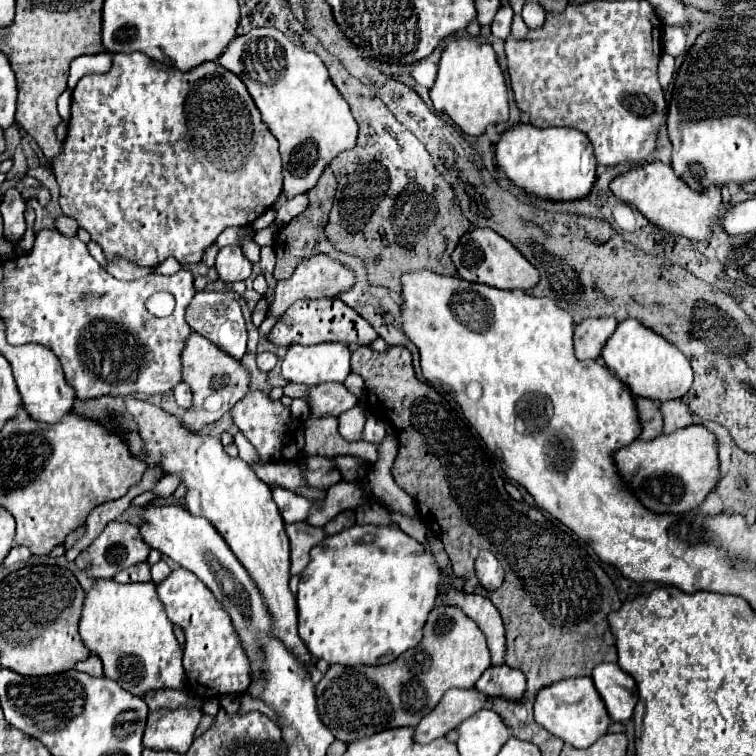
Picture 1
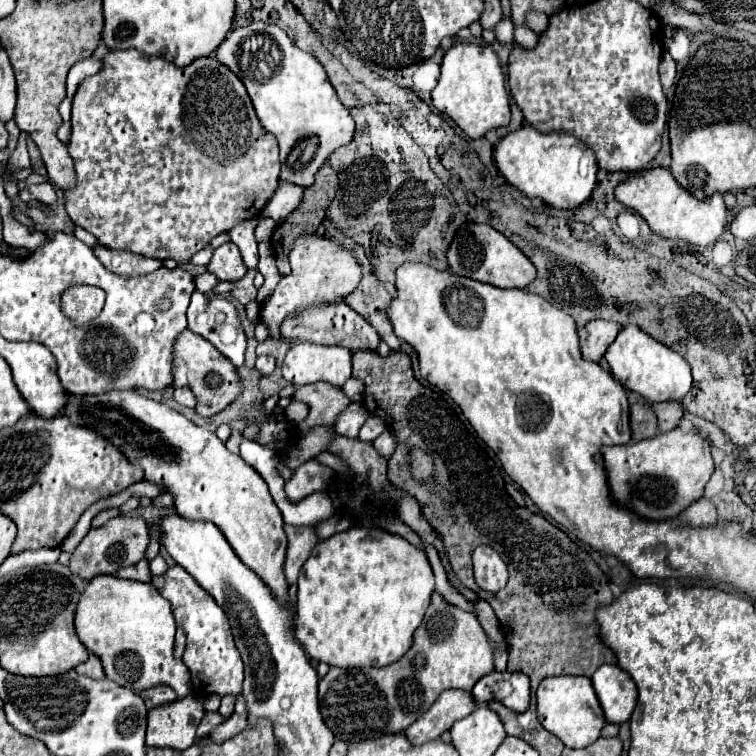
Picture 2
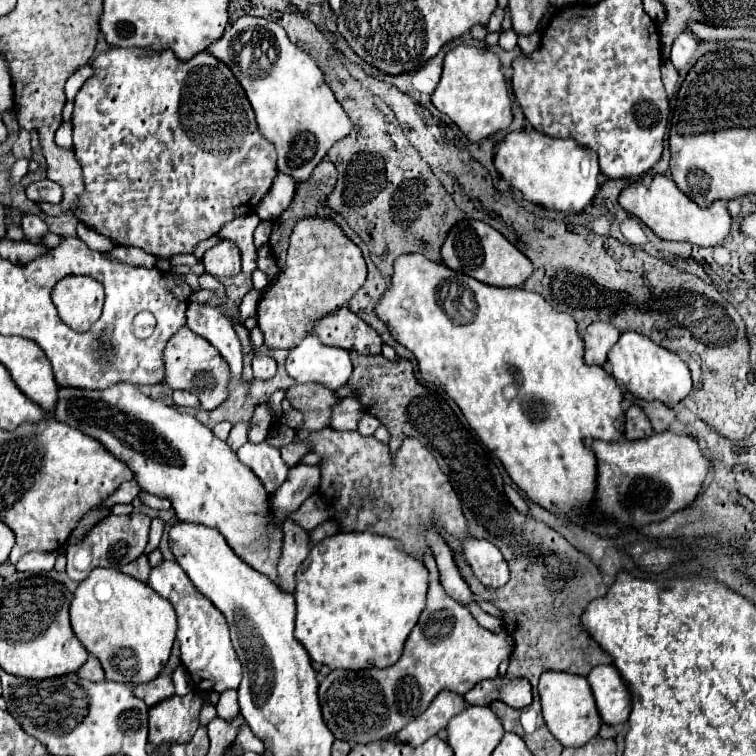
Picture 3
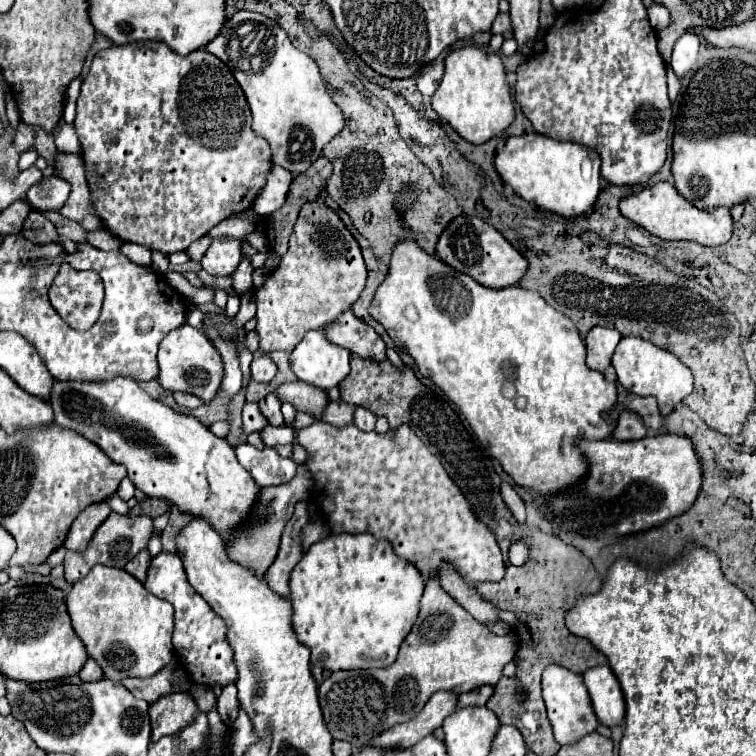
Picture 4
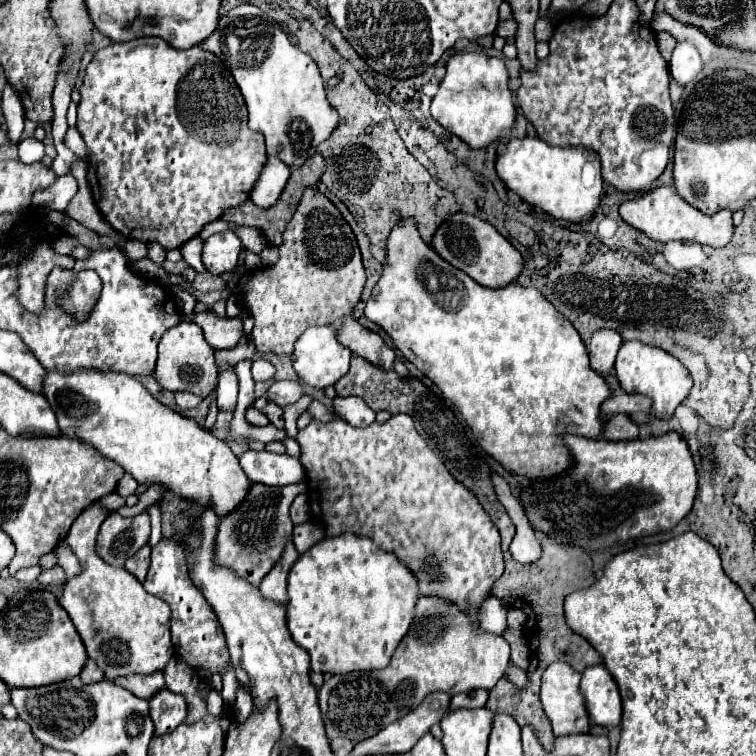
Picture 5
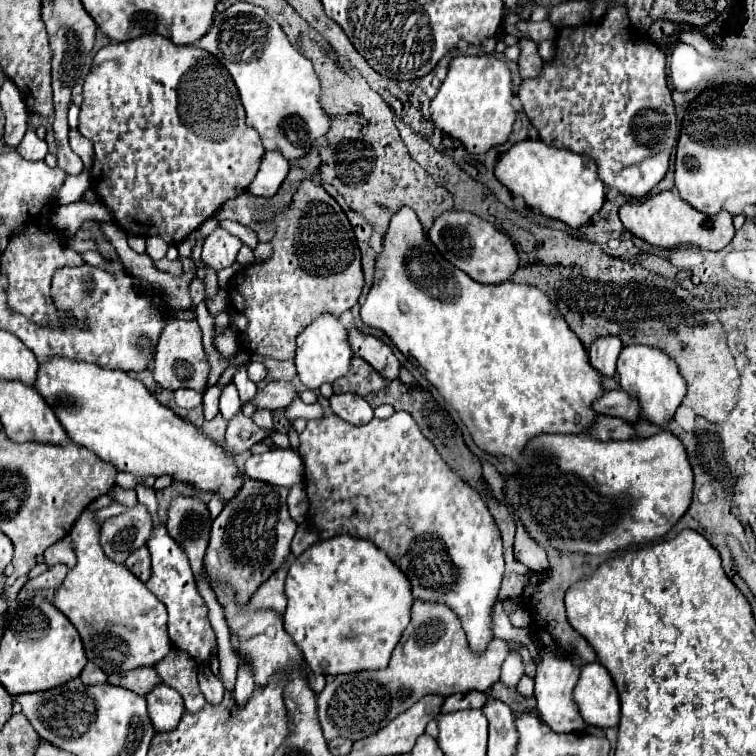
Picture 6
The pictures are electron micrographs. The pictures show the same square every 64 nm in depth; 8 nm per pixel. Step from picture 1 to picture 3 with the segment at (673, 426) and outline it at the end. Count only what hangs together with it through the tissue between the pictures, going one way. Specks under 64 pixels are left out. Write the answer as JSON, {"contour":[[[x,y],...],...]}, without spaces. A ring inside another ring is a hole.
{"contour":[[[638,400],[638,404],[640,404],[640,406],[644,408],[644,412],[648,414],[654,432],[664,432],[664,430],[668,430],[668,426],[672,424],[672,420],[676,418],[676,410],[664,406],[664,404],[658,402],[658,400],[654,400],[654,402]]]}

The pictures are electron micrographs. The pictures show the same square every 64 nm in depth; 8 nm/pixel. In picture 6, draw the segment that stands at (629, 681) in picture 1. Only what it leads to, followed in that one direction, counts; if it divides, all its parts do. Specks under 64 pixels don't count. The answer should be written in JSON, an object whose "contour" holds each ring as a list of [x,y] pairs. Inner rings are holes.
{"contour":[[[592,662],[592,664],[586,664],[586,666],[576,664],[576,666],[580,668],[580,680],[578,680],[576,688],[574,688],[574,700],[576,700],[578,708],[580,708],[580,714],[586,720],[586,724],[600,726],[600,728],[618,726],[620,700],[618,700],[616,686],[614,686],[614,680],[608,674],[608,670],[600,662]]]}

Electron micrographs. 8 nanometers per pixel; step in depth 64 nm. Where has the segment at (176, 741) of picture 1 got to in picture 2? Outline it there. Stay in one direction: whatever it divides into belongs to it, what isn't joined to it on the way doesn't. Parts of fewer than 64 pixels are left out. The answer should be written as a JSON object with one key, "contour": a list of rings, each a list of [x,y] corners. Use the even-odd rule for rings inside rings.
{"contour":[[[186,696],[148,712],[146,746],[186,750],[196,742],[196,728],[204,716],[202,700]]]}

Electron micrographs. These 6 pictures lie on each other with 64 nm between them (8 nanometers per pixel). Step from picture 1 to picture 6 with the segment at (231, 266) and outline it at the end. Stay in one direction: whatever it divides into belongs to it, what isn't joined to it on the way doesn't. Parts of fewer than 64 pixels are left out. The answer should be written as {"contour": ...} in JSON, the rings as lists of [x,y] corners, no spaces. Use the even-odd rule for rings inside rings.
{"contour":[[[216,228],[202,246],[202,262],[212,268],[212,270],[222,270],[228,268],[236,262],[236,254],[242,248],[240,238],[232,236],[230,232]]]}

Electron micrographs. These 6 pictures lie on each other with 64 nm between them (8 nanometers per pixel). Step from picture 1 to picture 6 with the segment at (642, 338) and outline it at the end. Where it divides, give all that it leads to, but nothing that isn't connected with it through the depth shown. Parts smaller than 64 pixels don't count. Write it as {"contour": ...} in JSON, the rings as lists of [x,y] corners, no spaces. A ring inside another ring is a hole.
{"contour":[[[642,344],[624,346],[618,356],[618,378],[622,390],[628,392],[632,398],[640,400],[644,412],[642,418],[658,426],[666,426],[672,420],[676,408],[686,396],[686,380],[680,376],[676,362],[668,354],[662,354],[658,348],[652,346],[642,346]]]}

